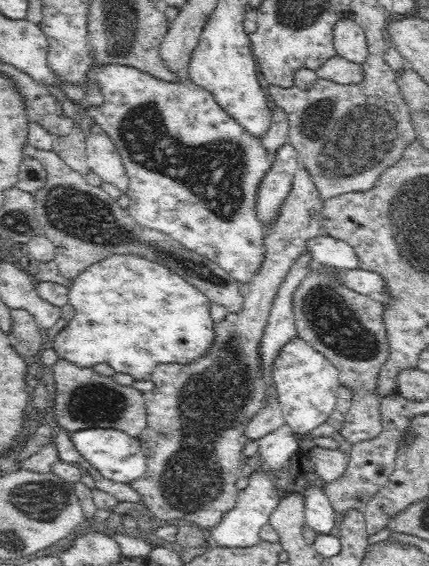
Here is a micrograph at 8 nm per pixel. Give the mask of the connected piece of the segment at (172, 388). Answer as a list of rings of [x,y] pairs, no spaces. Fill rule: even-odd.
[[[304,168],[300,169],[298,175],[291,183],[290,193],[287,198],[280,205],[278,215],[276,219],[271,222],[265,229],[265,236],[263,244],[265,245],[265,258],[257,271],[257,274],[249,281],[244,284],[240,283],[239,288],[243,295],[243,308],[235,314],[226,316],[226,319],[215,322],[215,340],[211,343],[211,346],[206,351],[205,355],[201,358],[195,359],[186,365],[182,364],[163,364],[158,369],[151,372],[151,381],[154,383],[154,387],[150,387],[150,391],[143,393],[144,401],[146,404],[147,411],[147,422],[146,429],[137,438],[139,444],[142,447],[142,455],[146,460],[146,471],[141,475],[140,478],[135,479],[131,486],[138,491],[141,495],[141,501],[155,517],[164,520],[172,519],[186,519],[186,521],[201,527],[202,529],[209,530],[220,523],[223,515],[230,511],[235,505],[238,497],[239,489],[236,487],[236,481],[239,478],[239,466],[241,465],[241,453],[244,449],[244,437],[245,437],[245,425],[250,421],[251,417],[254,417],[258,412],[261,412],[269,403],[269,395],[272,394],[274,389],[274,383],[271,376],[265,375],[261,368],[261,346],[262,336],[264,335],[266,325],[269,322],[269,315],[275,300],[275,297],[284,281],[284,278],[288,275],[290,268],[295,265],[297,259],[307,251],[307,242],[314,237],[317,237],[317,233],[320,231],[321,224],[321,209],[323,205],[322,198],[318,194],[316,184],[314,183],[313,176]]]

